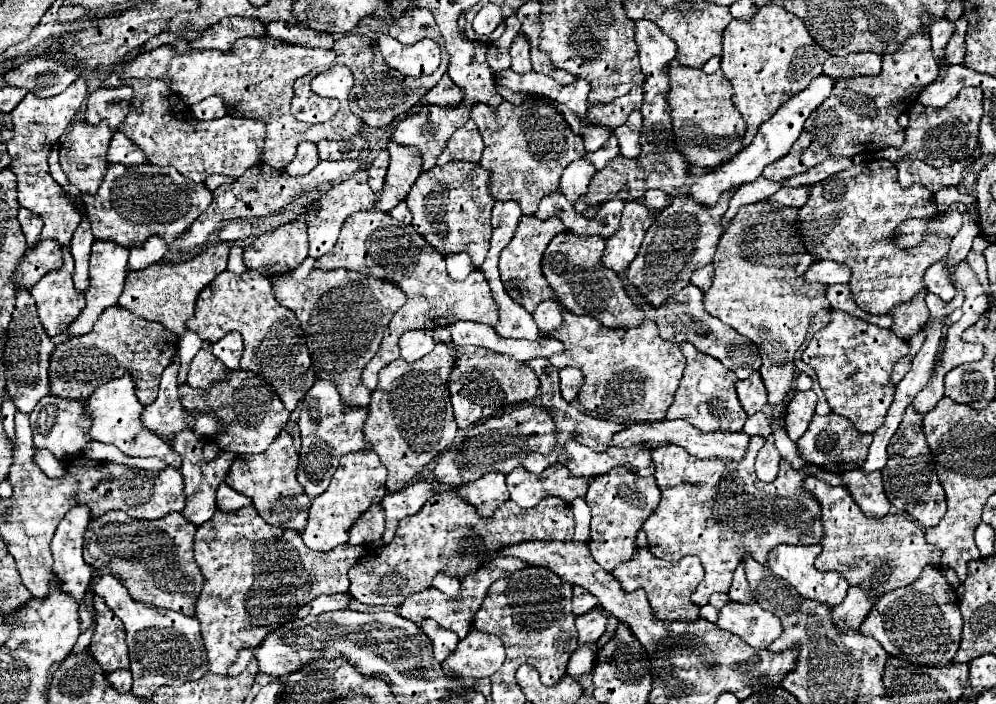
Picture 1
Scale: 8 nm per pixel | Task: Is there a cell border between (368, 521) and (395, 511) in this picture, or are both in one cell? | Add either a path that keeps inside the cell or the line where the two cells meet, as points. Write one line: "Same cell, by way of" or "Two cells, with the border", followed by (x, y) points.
Two cells, with the border (376, 545), (376, 543), (382, 538), (382, 535), (385, 531), (385, 513), (381, 504)

